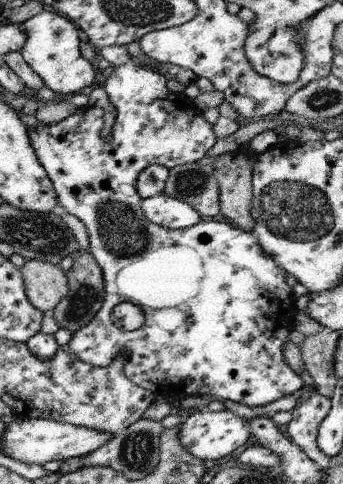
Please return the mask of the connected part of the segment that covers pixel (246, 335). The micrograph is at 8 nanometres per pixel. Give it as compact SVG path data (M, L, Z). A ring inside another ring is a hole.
M110 46L99 49L99 54L111 64L111 68L98 79L100 86L102 86L105 94L107 95L108 102L113 106L115 110L114 123L111 128L111 136L109 140L105 140L101 136L101 130L103 130L103 110L97 106L84 106L75 111L75 114L67 116L57 122L57 124L42 124L38 122L35 127L27 128L27 136L31 143L31 148L39 161L39 164L43 167L47 178L51 181L51 186L55 190L57 196L56 200L61 205L64 212L73 214L85 227L87 238L88 238L88 251L91 256L97 262L102 274L102 282L104 284L104 295L101 304L101 308L97 310L94 316L79 330L75 330L72 333L70 342L67 343L67 352L71 352L75 358L78 358L82 362L87 362L95 368L105 368L107 364L111 364L119 352L123 352L126 355L123 364L123 374L133 384L138 387L144 388L149 392L152 392L154 397L158 395L169 395L174 399L180 399L185 396L201 396L201 394L209 394L209 396L215 396L215 398L221 398L221 400L231 400L231 402L238 402L239 404L245 404L251 409L255 410L257 407L264 407L265 404L277 400L281 396L287 396L293 394L296 390L302 388L302 381L293 372L293 370L283 360L283 346L288 341L287 334L293 327L293 314L295 313L296 297L292 293L292 288L289 288L287 282L285 282L284 270L281 270L270 256L267 256L261 250L257 238L252 231L244 231L241 228L233 228L225 222L205 222L200 220L195 226L181 229L167 229L163 226L159 226L155 223L150 223L145 218L140 210L139 203L142 198L137 194L135 190L136 178L139 172L149 165L164 165L174 166L182 165L186 163L199 163L205 160L207 150L215 143L215 136L212 131L212 125L207 123L203 119L200 112L195 110L192 100L186 97L181 92L173 92L168 89L169 80L162 75L162 73L155 69L150 69L147 66L141 66L135 64L131 60L130 55L125 51L124 46ZM129 301L137 308L141 308L143 312L143 324L137 328L137 330L127 331L119 330L115 324L113 324L113 318L111 318L111 312L113 308L119 304L119 302Z

